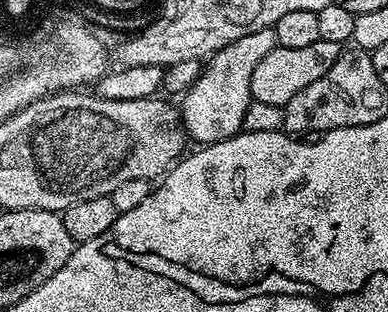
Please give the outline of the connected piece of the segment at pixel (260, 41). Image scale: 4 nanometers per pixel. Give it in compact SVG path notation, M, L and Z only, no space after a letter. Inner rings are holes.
M273 29L261 30L240 36L240 40L232 40L232 44L220 48L220 52L208 59L201 67L196 81L180 98L182 129L193 141L195 138L198 144L209 144L228 140L242 130L244 112L248 112L252 101L252 72L256 64L260 64L260 60L277 45Z

